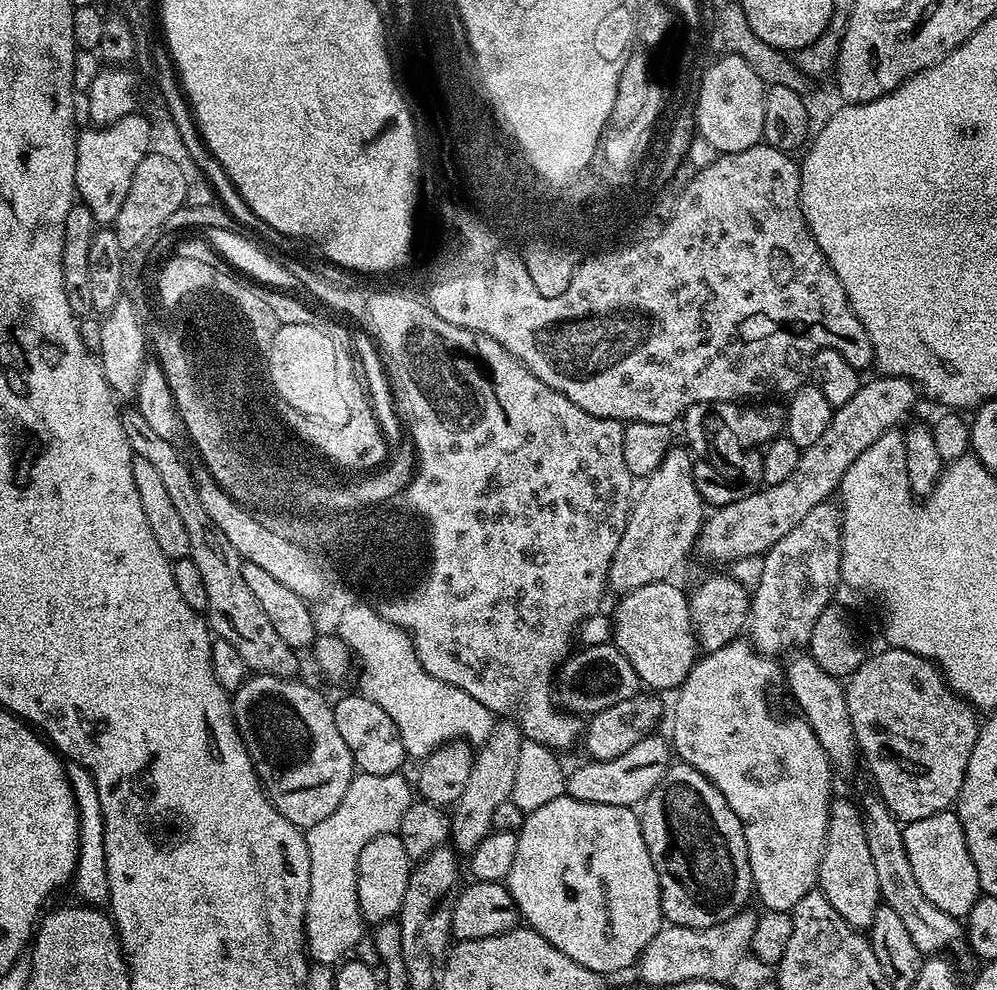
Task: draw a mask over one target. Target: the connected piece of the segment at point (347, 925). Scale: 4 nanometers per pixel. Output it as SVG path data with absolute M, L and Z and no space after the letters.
M360 772L353 775L350 786L346 786L346 794L342 794L342 802L338 802L334 814L322 818L322 822L306 829L310 854L310 894L306 902L304 942L307 955L315 963L339 965L351 953L348 951L352 947L353 951L365 939L366 923L359 910L358 886L356 885L358 858L362 853L362 848L376 835L395 833L402 822L402 814L406 814L406 810L414 802L413 785L409 781L407 784L402 777L400 772L390 774Z

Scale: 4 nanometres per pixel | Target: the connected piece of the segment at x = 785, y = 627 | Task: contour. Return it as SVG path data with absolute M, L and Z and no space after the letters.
M835 503L819 504L786 534L786 538L774 542L774 546L763 553L760 584L751 593L752 614L746 629L757 652L772 658L775 652L788 654L797 647L795 644L809 643L818 616L833 603L836 584L841 583L841 523L842 512Z

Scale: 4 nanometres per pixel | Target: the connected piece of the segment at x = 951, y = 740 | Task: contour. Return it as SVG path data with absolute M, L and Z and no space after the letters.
M891 646L885 649L877 656L865 658L846 680L846 706L856 735L856 747L863 763L865 760L872 771L875 791L897 820L930 818L949 811L959 798L974 742L980 737L981 721L976 720L977 709L945 682L944 673L931 660L910 650Z

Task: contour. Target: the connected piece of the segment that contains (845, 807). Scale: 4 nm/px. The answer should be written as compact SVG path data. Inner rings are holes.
M833 799L832 808L828 811L828 837L824 843L824 853L820 863L819 891L842 914L846 923L857 930L871 929L874 922L876 909L881 907L880 887L878 886L878 874L874 870L874 862L870 858L870 846L866 846L866 830L864 829L864 817L861 809L856 808L848 800Z

